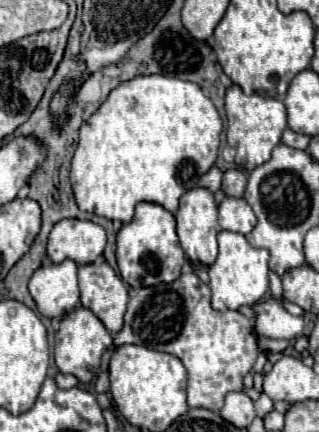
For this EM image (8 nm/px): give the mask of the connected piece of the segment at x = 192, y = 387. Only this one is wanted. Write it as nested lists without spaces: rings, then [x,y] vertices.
[[[184,269],[182,275],[172,283],[160,283],[154,287],[144,287],[132,291],[134,295],[128,301],[128,309],[124,315],[124,327],[114,333],[114,345],[144,345],[154,351],[164,351],[176,355],[186,371],[188,371],[188,405],[190,407],[204,407],[218,411],[224,405],[224,397],[230,391],[242,389],[244,375],[252,369],[260,347],[258,347],[258,335],[254,333],[254,321],[244,317],[238,311],[216,311],[210,307],[210,289],[206,283],[198,279],[198,275],[192,269]]]

